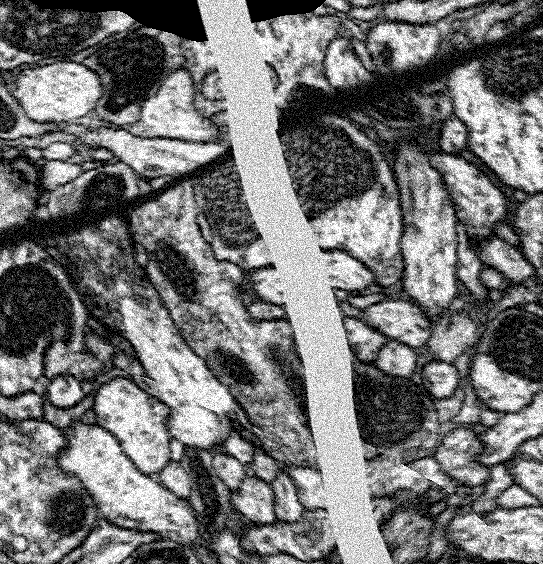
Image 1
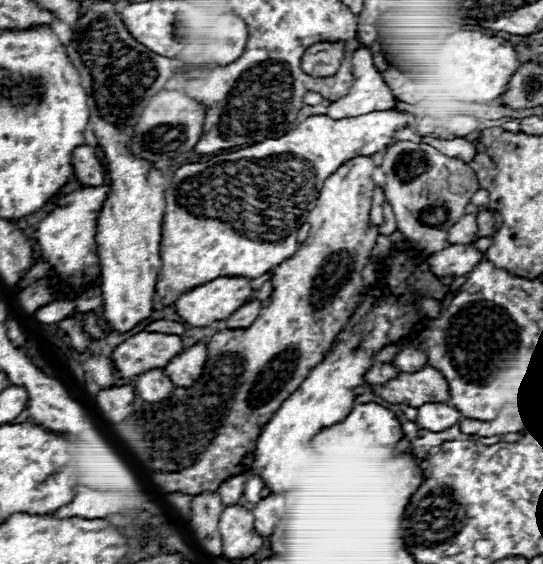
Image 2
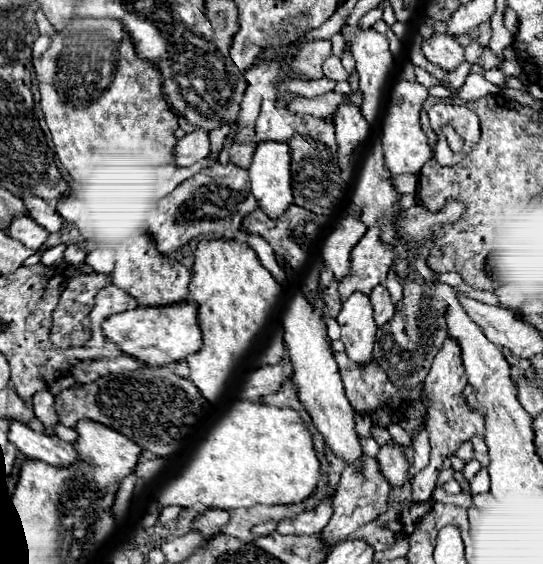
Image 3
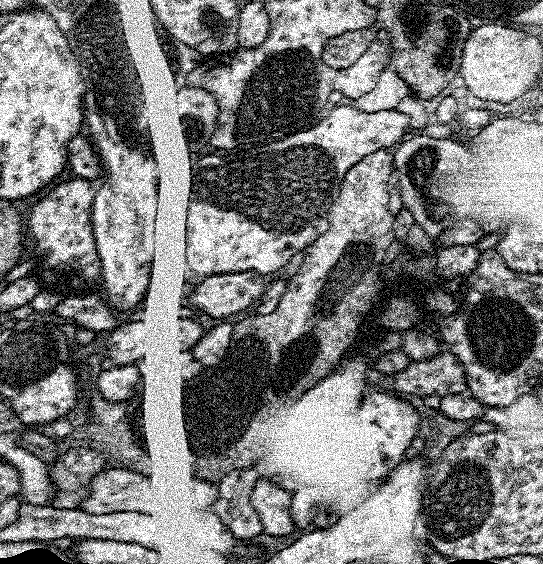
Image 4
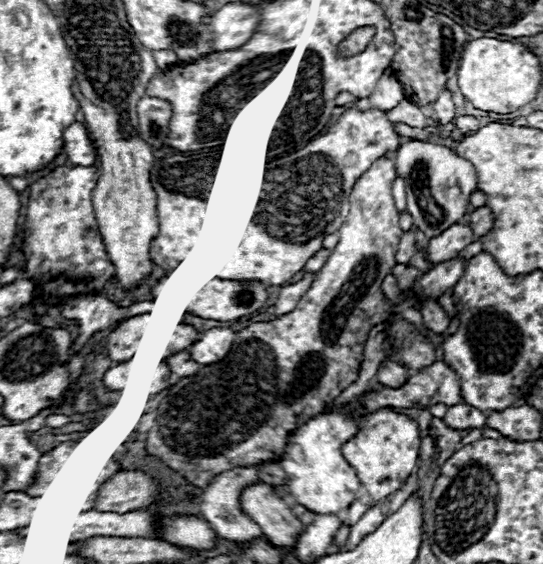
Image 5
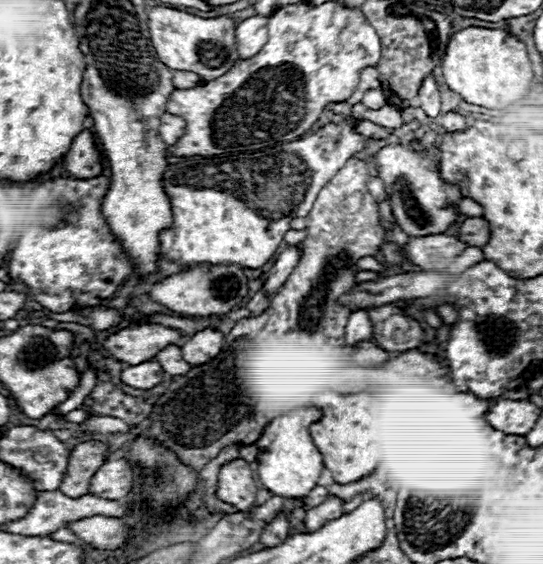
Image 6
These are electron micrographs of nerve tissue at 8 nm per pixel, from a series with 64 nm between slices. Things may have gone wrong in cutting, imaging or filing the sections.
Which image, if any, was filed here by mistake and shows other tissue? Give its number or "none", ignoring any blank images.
3

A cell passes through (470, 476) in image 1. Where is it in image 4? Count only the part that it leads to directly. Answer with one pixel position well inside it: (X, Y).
(72, 473)

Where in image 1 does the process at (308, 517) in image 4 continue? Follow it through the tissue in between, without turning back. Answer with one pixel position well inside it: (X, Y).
(230, 470)

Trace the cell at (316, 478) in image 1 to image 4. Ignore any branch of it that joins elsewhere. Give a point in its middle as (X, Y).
(114, 491)

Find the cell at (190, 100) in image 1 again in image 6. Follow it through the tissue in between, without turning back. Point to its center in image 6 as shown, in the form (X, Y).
(375, 98)

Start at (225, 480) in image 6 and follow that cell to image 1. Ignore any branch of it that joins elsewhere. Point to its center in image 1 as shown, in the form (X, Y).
(255, 502)

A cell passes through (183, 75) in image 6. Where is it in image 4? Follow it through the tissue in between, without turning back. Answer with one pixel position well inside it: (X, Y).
(209, 49)

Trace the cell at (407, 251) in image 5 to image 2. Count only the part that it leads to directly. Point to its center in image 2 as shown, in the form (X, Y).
(389, 227)

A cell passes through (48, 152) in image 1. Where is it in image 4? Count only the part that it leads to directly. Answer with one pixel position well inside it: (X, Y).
(472, 118)

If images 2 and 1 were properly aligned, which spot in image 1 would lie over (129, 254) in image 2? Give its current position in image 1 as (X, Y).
(430, 228)

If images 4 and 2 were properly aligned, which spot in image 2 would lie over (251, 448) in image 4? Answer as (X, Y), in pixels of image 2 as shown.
(218, 466)

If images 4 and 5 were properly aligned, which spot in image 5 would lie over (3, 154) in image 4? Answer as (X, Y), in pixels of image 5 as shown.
(3, 138)

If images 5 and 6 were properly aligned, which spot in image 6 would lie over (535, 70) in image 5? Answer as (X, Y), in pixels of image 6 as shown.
(520, 58)

